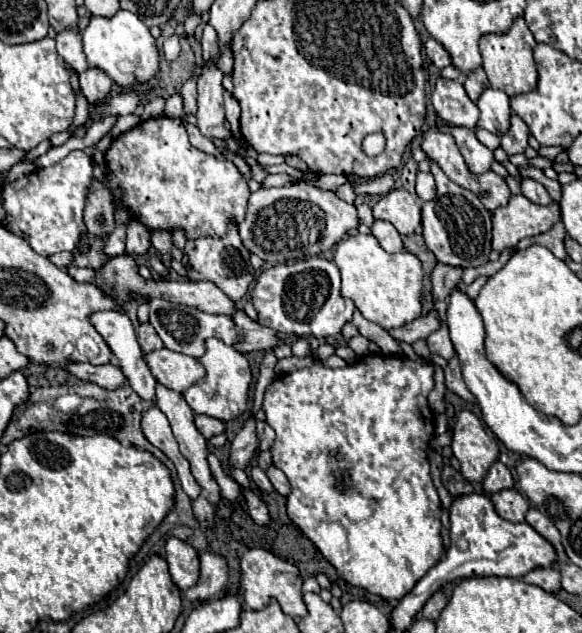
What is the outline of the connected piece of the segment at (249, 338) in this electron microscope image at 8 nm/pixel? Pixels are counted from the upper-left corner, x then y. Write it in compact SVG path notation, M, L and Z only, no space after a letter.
M240 309L234 315L234 327L240 333L240 339L236 343L232 343L232 347L240 353L248 353L248 351L256 351L256 349L266 349L272 351L280 341L292 345L296 339L280 339L274 331L270 331L268 327L262 327L260 323L254 323L246 313L242 313Z

